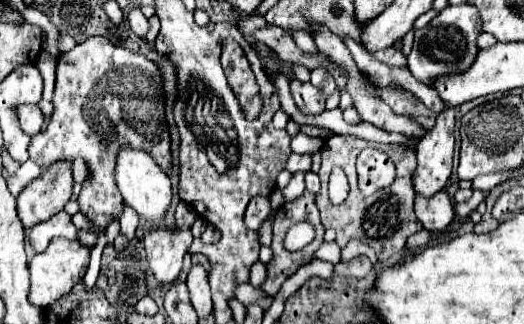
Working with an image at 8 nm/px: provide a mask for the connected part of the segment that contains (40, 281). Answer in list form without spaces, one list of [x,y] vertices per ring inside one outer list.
[[[53,239],[47,251],[33,255],[33,259],[29,261],[29,279],[31,279],[31,287],[27,295],[29,303],[35,307],[51,305],[55,299],[71,291],[71,287],[83,279],[89,261],[90,249],[77,240]]]

